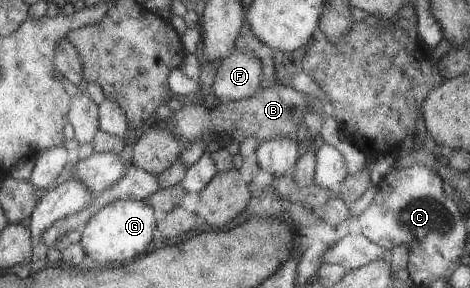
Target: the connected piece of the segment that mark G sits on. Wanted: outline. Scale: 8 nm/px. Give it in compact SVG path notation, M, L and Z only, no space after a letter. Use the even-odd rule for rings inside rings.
M118 200L109 203L106 207L99 209L91 217L81 230L79 242L65 247L61 251L63 263L77 267L83 259L85 253L95 261L95 263L123 263L131 261L137 255L145 253L149 243L157 238L157 219L154 210L145 200Z

